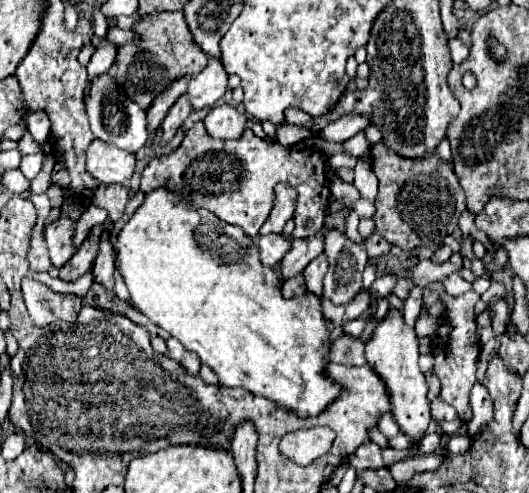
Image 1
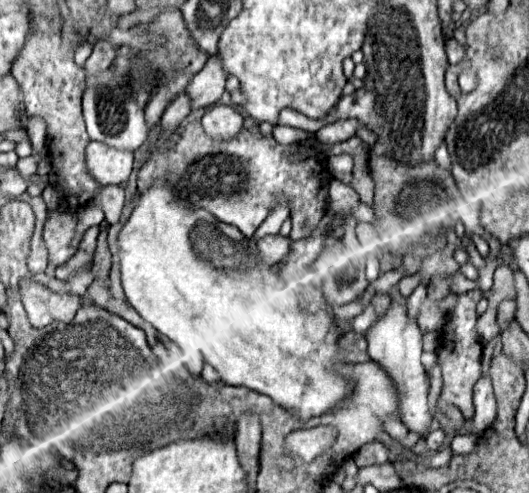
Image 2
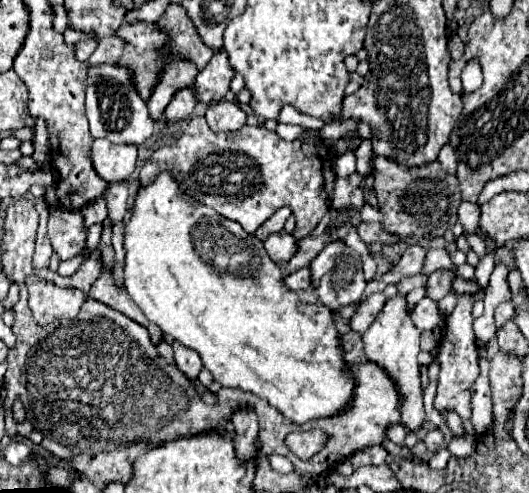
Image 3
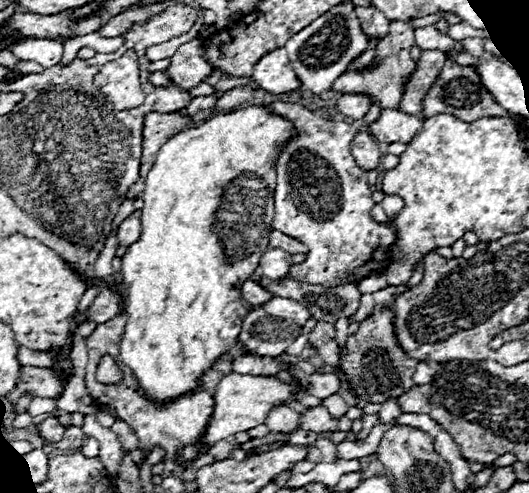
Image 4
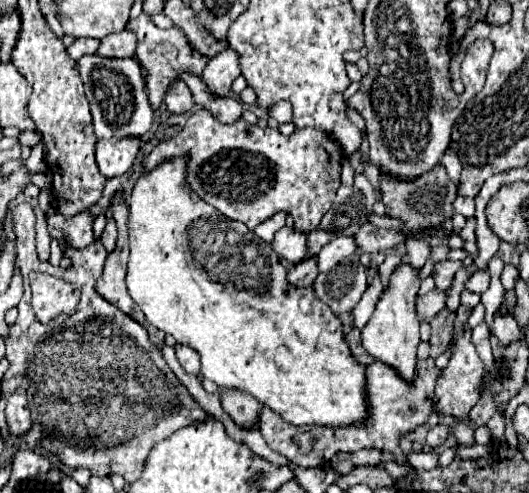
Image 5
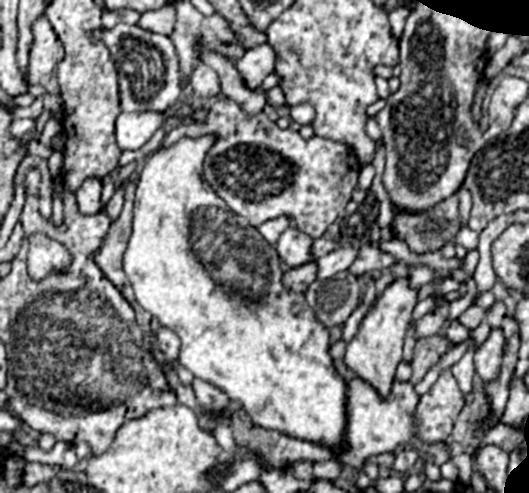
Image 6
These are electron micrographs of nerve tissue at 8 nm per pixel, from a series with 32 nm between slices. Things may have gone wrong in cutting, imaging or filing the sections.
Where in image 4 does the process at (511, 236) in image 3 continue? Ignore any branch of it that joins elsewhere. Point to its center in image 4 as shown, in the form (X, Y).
(419, 477)

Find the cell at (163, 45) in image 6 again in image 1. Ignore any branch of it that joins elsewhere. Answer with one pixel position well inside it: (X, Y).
(113, 118)

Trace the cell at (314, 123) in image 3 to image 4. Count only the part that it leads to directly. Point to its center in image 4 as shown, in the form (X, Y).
(392, 204)

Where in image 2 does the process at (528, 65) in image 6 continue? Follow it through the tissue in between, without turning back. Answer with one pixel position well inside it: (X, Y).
(499, 4)

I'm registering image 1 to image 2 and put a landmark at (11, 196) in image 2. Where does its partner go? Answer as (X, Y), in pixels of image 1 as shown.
(14, 194)

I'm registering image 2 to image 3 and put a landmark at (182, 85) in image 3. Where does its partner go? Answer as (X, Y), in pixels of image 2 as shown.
(179, 87)

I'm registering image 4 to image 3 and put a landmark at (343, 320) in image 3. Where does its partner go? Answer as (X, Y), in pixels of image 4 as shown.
(235, 350)

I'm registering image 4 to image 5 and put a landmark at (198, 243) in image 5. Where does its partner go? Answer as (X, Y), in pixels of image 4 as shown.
(237, 186)

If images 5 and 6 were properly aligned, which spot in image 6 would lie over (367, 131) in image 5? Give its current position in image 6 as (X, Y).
(385, 150)

